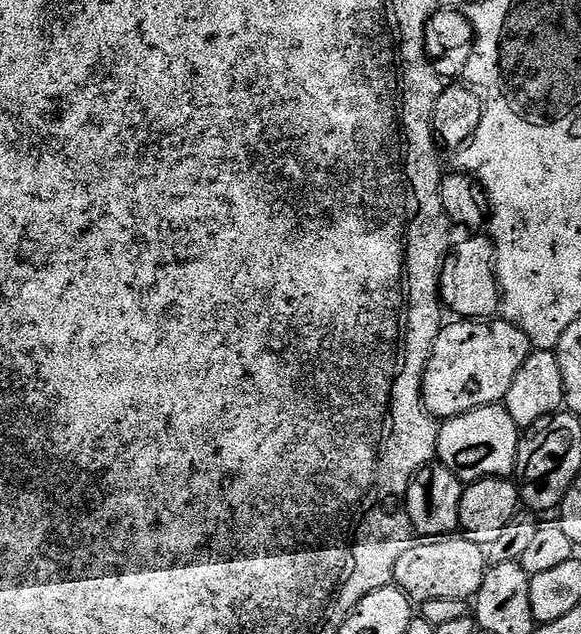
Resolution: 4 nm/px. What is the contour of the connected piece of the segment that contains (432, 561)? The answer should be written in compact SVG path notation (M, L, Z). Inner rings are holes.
M461 532L414 537L395 564L393 582L417 604L427 600L476 599L487 569L486 551L484 554L477 542L480 541L476 537Z

